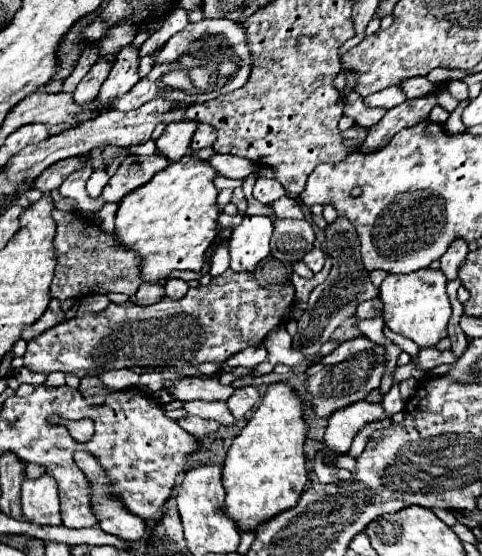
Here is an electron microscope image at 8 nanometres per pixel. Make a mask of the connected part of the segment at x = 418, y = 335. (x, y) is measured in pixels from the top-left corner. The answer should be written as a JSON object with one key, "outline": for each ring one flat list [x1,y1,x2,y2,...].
{"outline":[[422,269,410,275,388,275,380,285,380,299,384,303,384,321,392,331,412,339,420,349,434,347,440,339,448,337,446,325,450,319,450,301,446,295,446,277,434,269]]}

